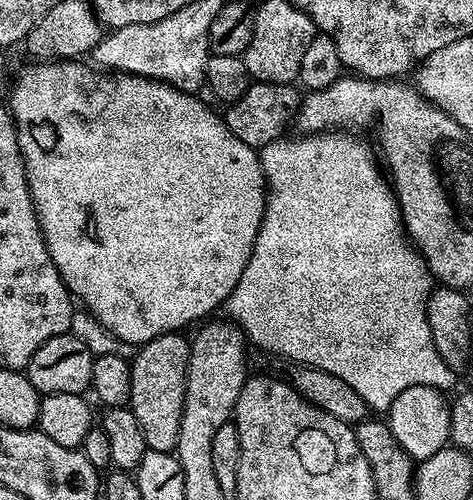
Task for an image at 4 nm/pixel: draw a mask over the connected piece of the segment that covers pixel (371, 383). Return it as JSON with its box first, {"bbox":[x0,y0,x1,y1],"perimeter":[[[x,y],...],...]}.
{"bbox":[225,132,457,412],"perimeter":[[[316,132],[298,137],[288,137],[286,140],[276,142],[273,147],[275,162],[269,162],[269,160],[263,162],[263,174],[267,177],[265,212],[245,272],[241,276],[237,288],[233,288],[233,292],[226,300],[225,311],[227,310],[228,314],[226,317],[243,331],[246,341],[252,347],[260,346],[261,349],[268,350],[271,354],[292,358],[300,367],[323,369],[325,372],[345,380],[349,387],[353,388],[358,396],[361,396],[361,400],[371,412],[386,412],[393,404],[393,400],[397,400],[397,396],[401,396],[401,392],[405,392],[405,388],[428,386],[434,390],[450,391],[450,386],[457,378],[456,371],[451,370],[449,364],[445,364],[445,360],[441,360],[441,356],[433,344],[433,336],[429,332],[427,301],[433,289],[431,269],[427,267],[425,260],[419,255],[411,239],[408,238],[407,231],[403,229],[403,217],[399,211],[399,202],[395,199],[395,192],[391,189],[388,179],[377,161],[376,151],[374,149],[371,151],[359,139],[362,137],[352,136],[347,132]]]}

